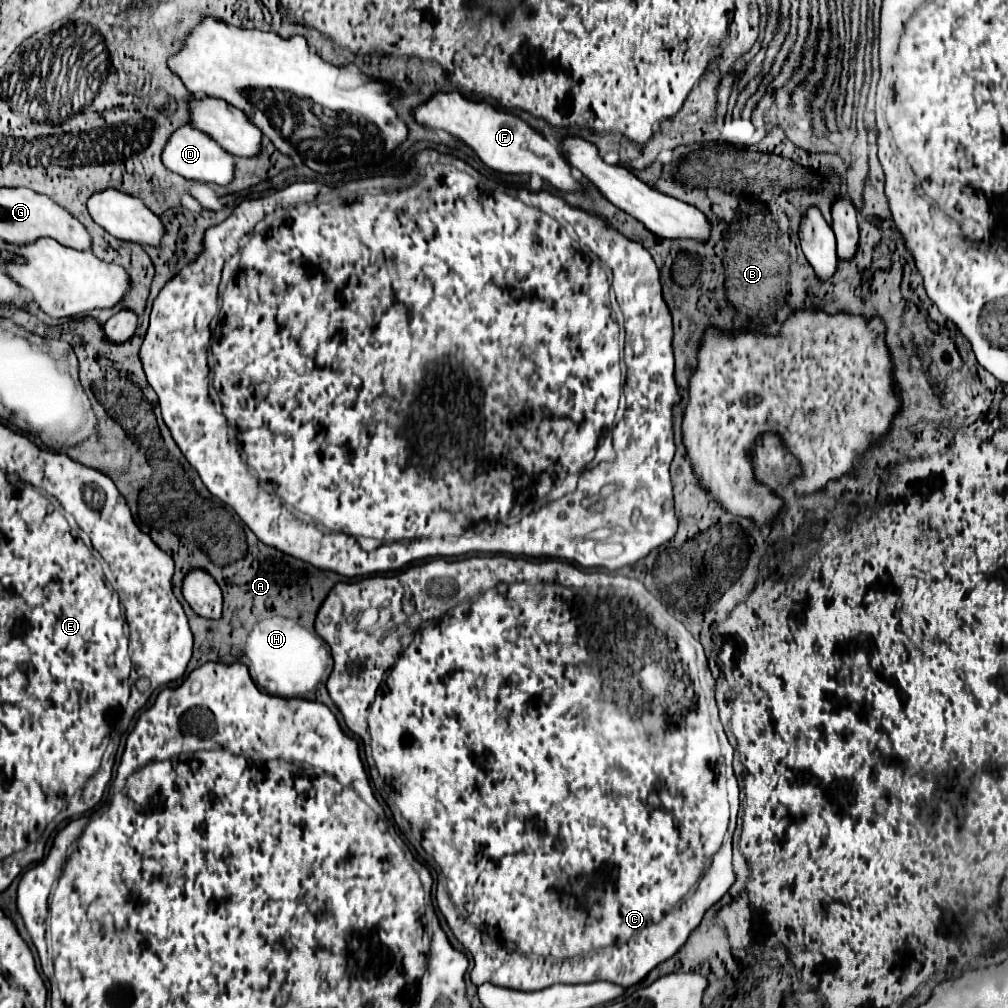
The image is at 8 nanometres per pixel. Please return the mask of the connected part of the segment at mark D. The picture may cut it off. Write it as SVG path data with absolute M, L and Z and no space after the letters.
M190 125L178 127L166 141L162 149L162 161L164 167L170 171L182 175L184 179L192 181L202 181L202 183L218 183L218 185L228 185L234 177L234 157L220 149L216 141L212 141L208 135L200 133L198 129L192 129Z

